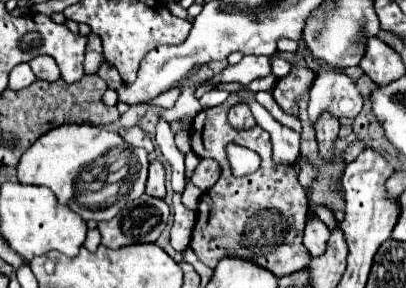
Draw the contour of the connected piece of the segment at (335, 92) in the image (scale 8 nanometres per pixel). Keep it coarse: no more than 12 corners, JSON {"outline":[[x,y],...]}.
{"outline":[[320,69],[310,89],[312,127],[322,113],[356,117],[362,95],[350,77]]}

